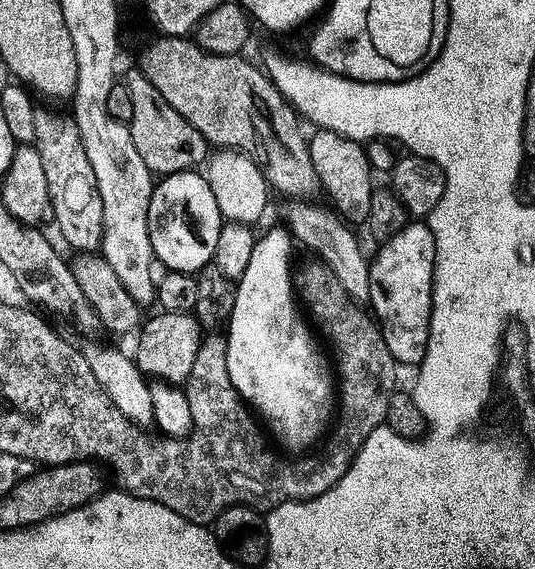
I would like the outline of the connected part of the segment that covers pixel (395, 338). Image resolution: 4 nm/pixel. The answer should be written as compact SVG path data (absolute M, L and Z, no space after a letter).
M410 224L399 236L388 239L372 259L371 310L381 327L381 335L391 348L398 367L420 367L429 347L429 328L433 311L433 273L437 263L435 236L425 224Z

